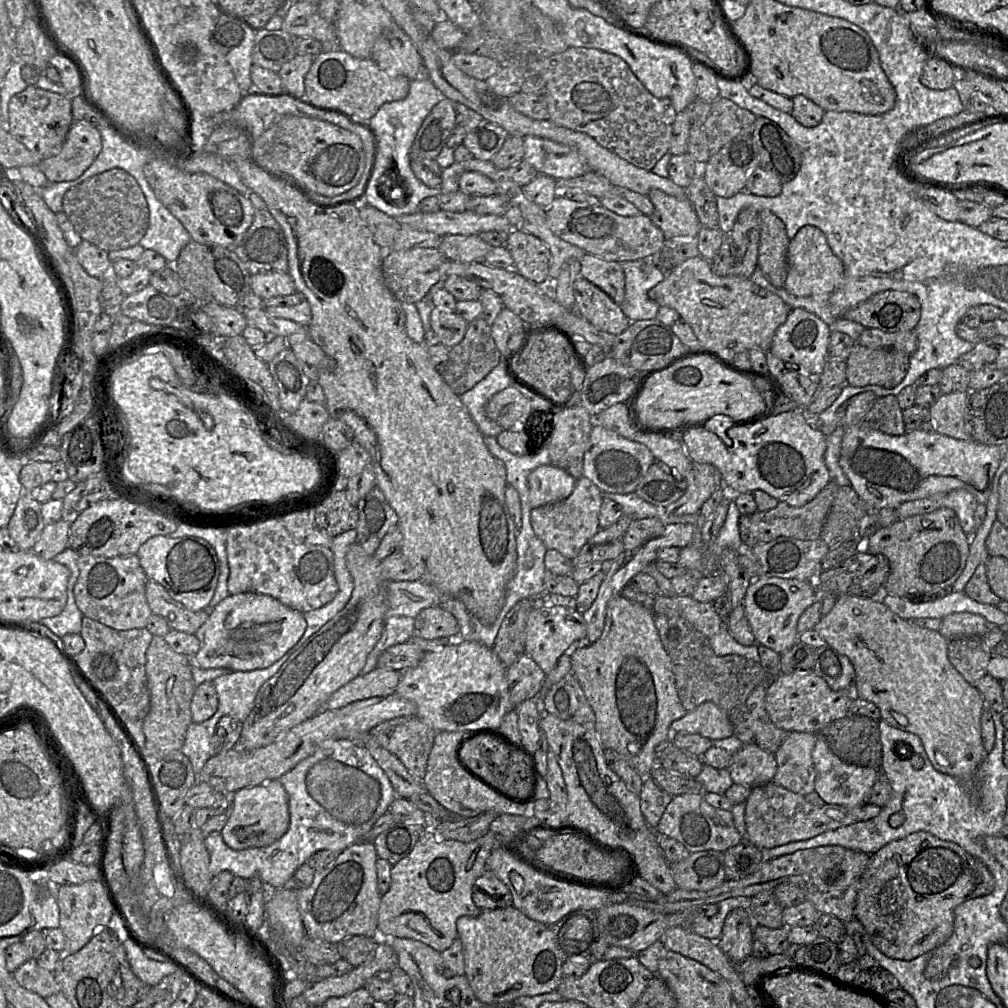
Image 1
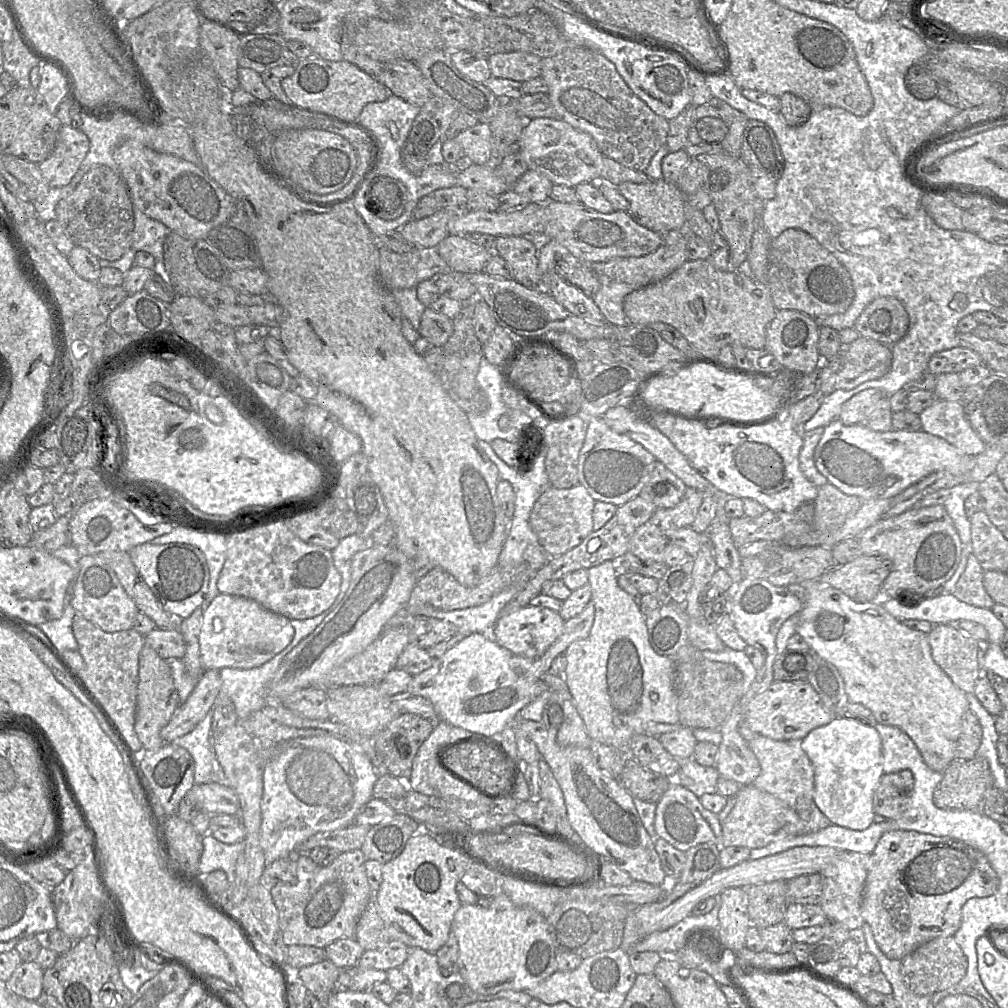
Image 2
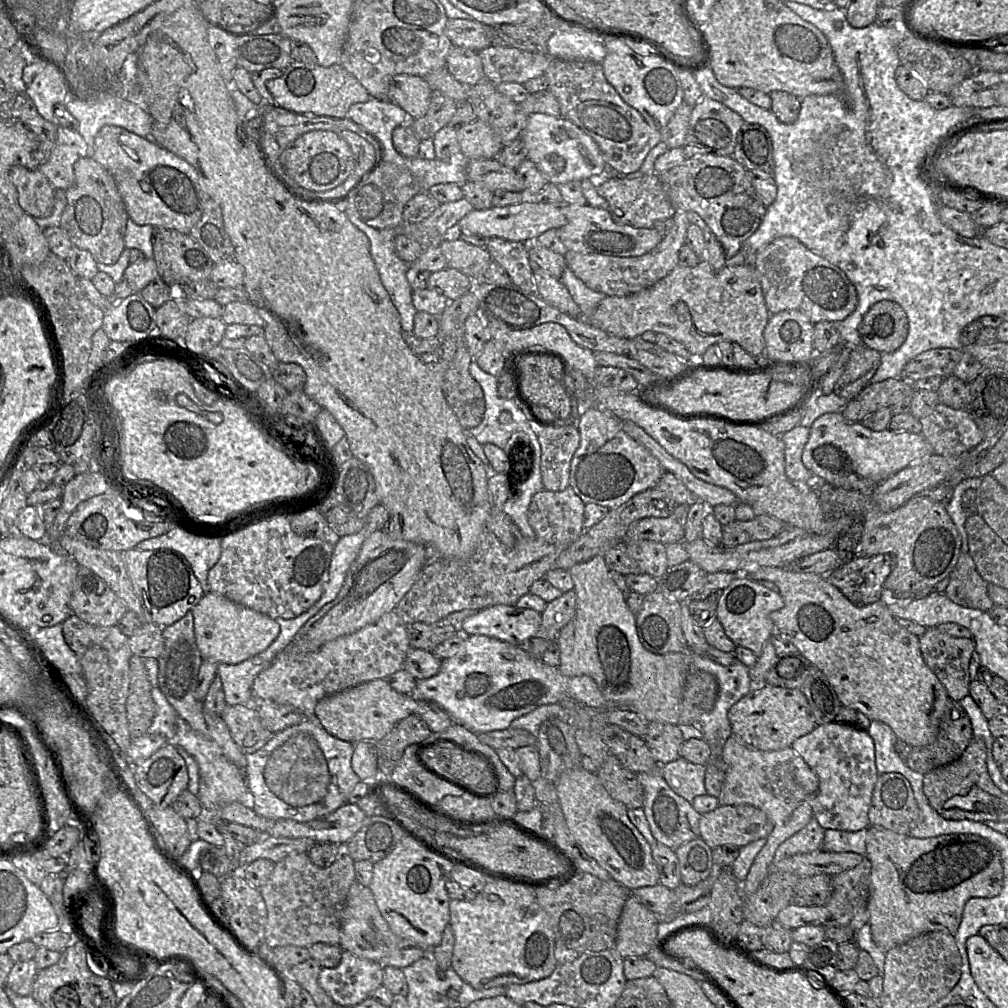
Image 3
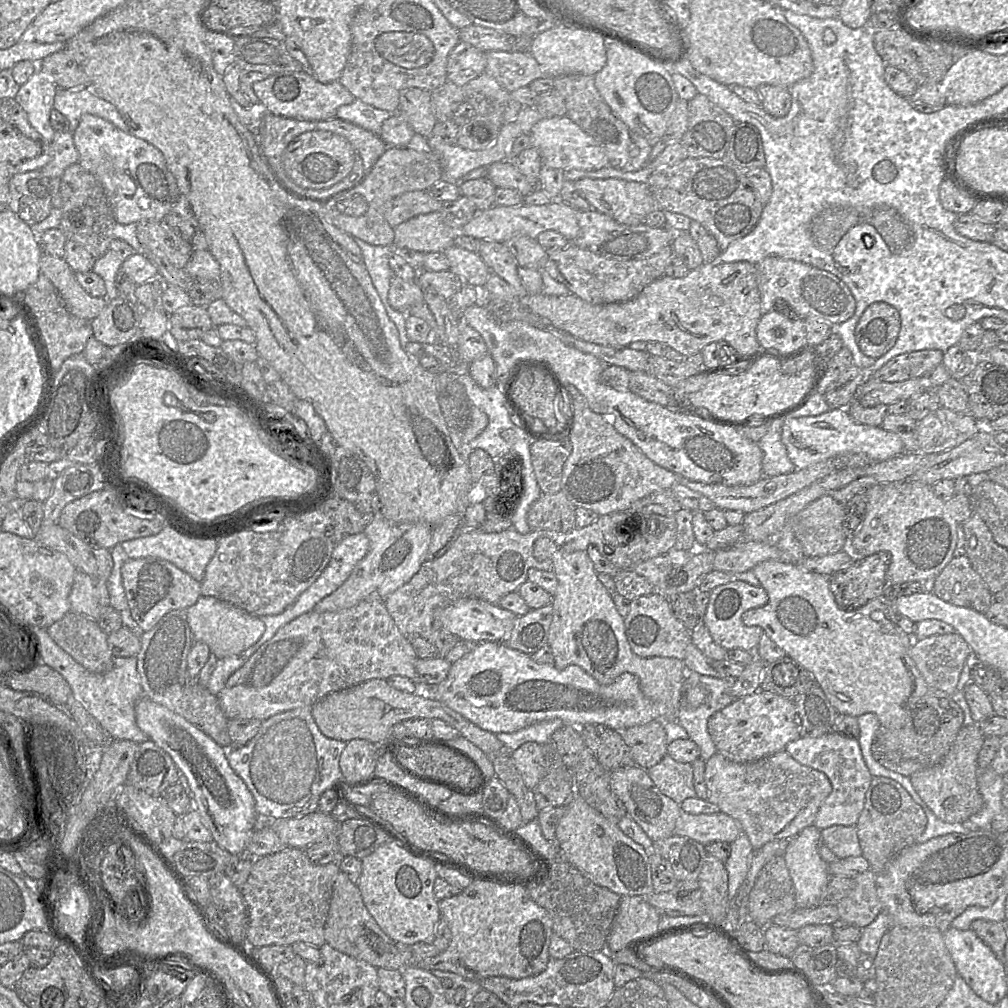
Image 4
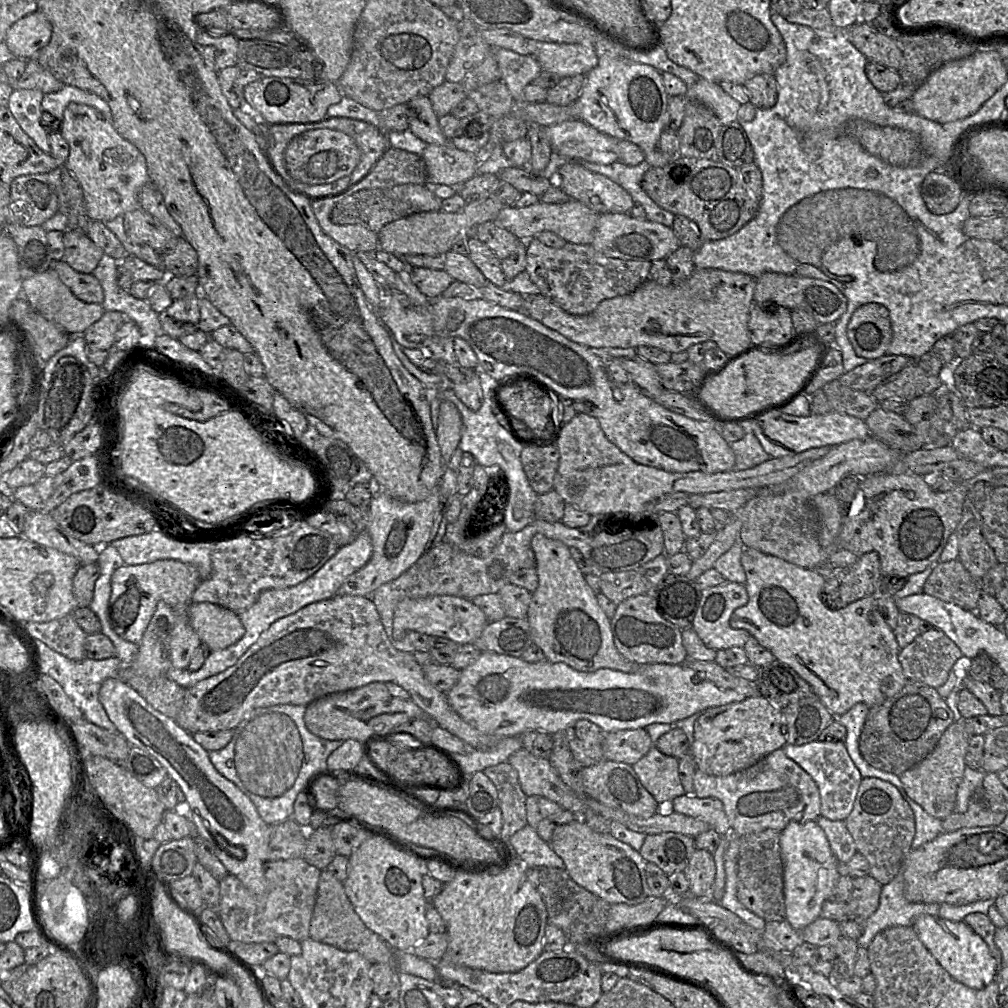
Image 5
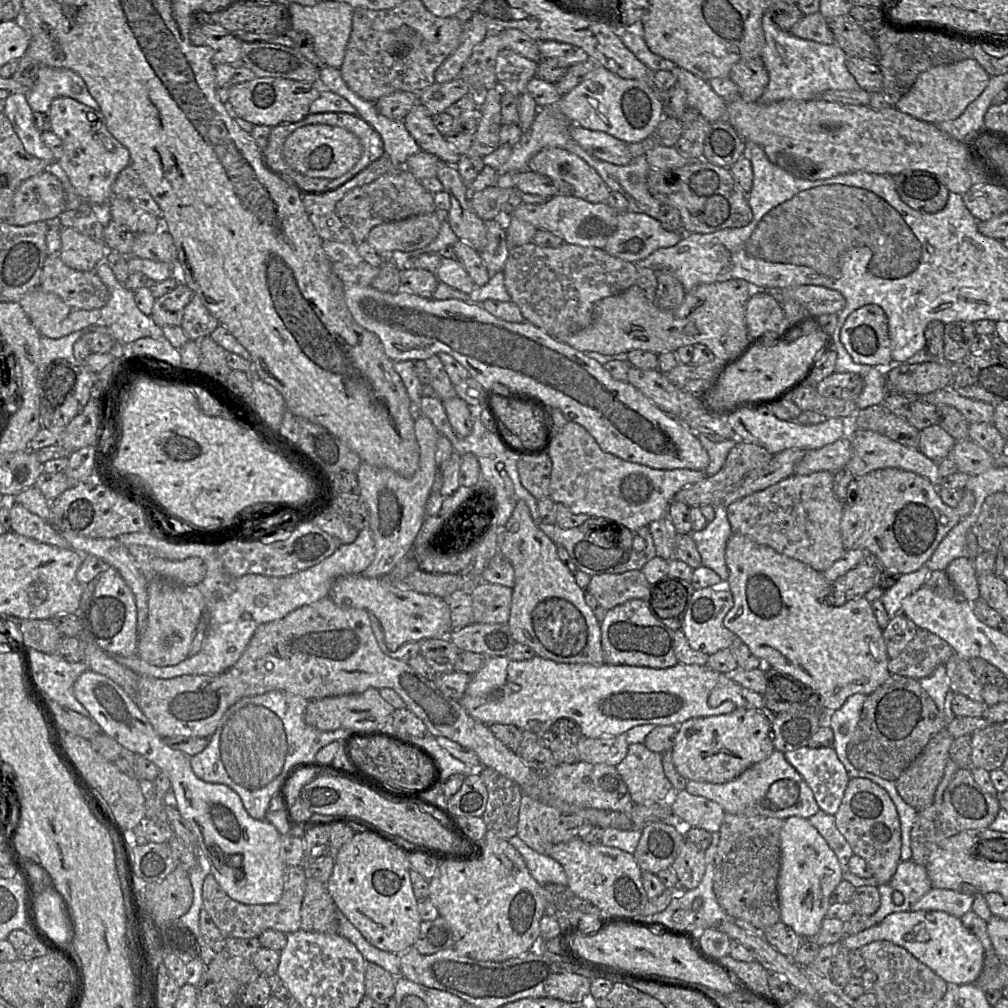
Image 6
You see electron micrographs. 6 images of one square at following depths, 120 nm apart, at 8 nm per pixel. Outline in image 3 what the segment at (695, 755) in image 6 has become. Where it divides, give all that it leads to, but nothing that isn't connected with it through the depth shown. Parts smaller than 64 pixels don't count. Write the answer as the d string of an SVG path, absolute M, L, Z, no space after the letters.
M766 685L750 691L728 711L732 734L748 747L762 751L777 751L813 731L817 724L806 697L800 689Z

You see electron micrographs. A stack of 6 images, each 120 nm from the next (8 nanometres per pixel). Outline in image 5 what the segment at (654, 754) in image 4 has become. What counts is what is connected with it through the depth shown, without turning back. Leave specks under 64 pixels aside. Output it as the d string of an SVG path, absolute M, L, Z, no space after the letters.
M645 728L605 733L603 753L607 761L633 765L654 746Z

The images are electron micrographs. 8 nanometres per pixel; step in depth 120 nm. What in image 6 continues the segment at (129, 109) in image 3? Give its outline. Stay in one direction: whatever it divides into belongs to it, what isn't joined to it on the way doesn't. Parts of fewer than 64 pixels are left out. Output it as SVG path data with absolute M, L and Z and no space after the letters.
M40 68L34 85L25 95L32 112L47 113L51 102L58 97L72 98L96 111L99 111L100 108L97 101L89 93L83 79L77 73L67 68Z

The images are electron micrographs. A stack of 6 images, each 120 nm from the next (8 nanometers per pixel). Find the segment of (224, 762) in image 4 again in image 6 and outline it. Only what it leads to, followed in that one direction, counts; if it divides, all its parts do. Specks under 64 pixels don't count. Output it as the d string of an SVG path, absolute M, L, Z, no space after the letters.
M89 669L75 681L73 693L99 725L101 732L150 760L169 777L177 809L192 826L197 837L197 851L208 859L209 874L214 876L221 888L242 904L277 903L282 895L286 868L278 830L266 820L252 818L240 796L227 785L199 779L191 767L192 756L168 746L120 685Z

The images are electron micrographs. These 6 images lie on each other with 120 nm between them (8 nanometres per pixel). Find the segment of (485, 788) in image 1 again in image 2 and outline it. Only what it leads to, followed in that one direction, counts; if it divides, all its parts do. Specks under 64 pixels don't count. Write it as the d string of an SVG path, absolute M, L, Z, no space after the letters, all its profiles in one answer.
M438 721L435 723L433 731L421 744L413 759L411 775L408 779L403 779L408 788L414 792L436 798L456 798L464 801L477 801L479 798L484 797L491 801L496 800L477 787L467 783L454 772L448 771L440 762L440 753L444 748L459 740L471 737L472 734L474 733L447 722Z

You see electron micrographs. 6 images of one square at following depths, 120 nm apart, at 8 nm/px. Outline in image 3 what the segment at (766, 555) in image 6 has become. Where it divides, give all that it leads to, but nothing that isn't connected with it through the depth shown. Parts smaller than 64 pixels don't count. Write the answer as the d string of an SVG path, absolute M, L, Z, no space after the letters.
M765 566L749 575L754 581L771 581L778 587L784 606L771 613L771 619L814 666L820 669L834 688L843 707L857 710L871 721L887 724L898 739L909 745L924 747L932 744L938 734L948 693L936 675L926 665L919 637L895 621L884 601L856 606L849 601L825 576L792 572L787 568Z

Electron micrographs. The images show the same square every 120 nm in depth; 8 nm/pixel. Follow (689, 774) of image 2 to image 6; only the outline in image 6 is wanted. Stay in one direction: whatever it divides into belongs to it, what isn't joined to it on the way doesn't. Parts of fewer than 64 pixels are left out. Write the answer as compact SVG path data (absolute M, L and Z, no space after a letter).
M630 744L626 757L615 767L634 804L667 802L674 794L672 784L664 773L662 754L650 751L644 744Z

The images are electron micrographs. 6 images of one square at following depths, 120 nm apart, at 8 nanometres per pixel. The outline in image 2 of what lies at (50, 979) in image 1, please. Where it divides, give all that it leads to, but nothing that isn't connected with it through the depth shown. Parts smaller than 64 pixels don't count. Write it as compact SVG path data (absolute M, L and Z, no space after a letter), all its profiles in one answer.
M22 962L6 982L14 997L37 1000L43 991L44 969L36 962Z

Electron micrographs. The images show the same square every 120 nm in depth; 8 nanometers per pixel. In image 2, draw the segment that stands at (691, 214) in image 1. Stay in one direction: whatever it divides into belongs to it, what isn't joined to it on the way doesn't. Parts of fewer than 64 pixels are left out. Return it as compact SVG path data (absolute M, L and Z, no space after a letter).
M663 179L647 183L624 182L617 189L629 202L628 213L641 226L660 233L679 231L684 225L688 225L685 215L687 197L675 184L667 183Z

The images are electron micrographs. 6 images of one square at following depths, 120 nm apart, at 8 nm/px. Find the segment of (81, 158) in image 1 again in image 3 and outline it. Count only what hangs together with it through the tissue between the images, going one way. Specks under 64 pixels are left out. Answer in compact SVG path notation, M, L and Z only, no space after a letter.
M58 126L54 148L47 161L45 161L37 169L47 177L55 190L62 189L66 191L74 184L75 162L86 156L88 156L88 144L81 134L77 130Z

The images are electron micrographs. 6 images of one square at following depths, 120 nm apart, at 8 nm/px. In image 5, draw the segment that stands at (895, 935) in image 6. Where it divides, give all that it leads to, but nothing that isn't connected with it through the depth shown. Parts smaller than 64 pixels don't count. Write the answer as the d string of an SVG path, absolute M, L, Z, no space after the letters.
M921 915L914 920L912 927L920 941L953 980L975 990L984 989L995 980L998 961L991 955L984 940L964 921L950 921L938 915Z

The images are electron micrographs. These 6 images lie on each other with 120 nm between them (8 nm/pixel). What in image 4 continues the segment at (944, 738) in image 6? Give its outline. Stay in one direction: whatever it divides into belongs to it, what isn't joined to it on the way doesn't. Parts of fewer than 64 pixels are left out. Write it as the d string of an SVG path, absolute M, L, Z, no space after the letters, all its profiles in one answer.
M978 724L963 726L948 754L940 763L910 776L911 784L917 794L934 815L943 822L963 823L983 807L983 798L977 785L979 774L977 759L984 739L985 736Z

